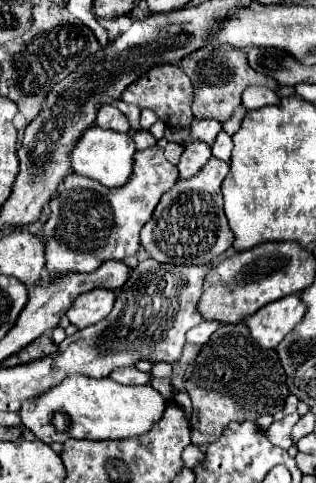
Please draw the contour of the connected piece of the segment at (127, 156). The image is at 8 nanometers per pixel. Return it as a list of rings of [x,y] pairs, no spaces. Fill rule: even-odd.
[[[94,124],[88,130],[84,130],[80,140],[72,148],[70,162],[72,162],[72,170],[76,174],[88,176],[104,186],[114,188],[114,186],[122,186],[128,182],[128,178],[132,174],[134,152],[136,152],[136,146],[134,146],[134,140],[130,134],[120,134],[116,130],[104,130],[104,128]]]

